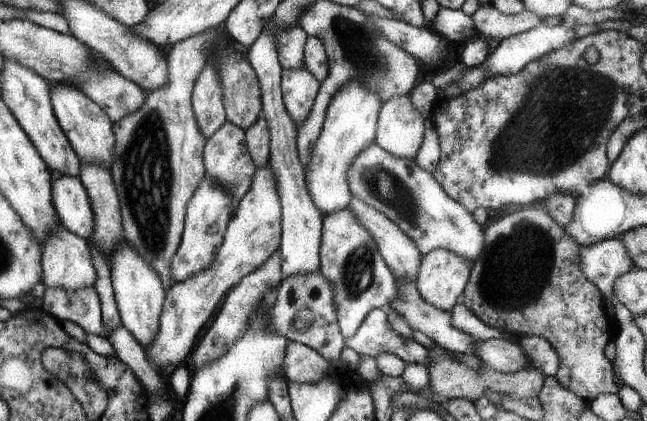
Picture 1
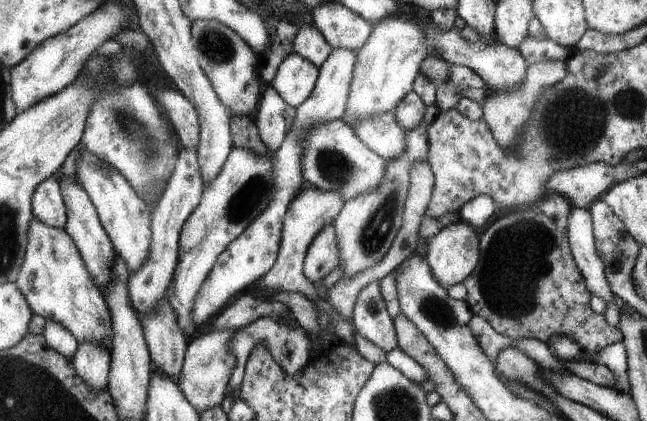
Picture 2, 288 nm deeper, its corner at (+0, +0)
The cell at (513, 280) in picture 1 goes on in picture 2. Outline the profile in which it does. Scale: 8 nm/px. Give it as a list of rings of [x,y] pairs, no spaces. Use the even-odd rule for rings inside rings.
[[[551,192],[531,208],[533,210],[509,212],[493,220],[479,236],[481,258],[477,262],[477,268],[471,270],[471,274],[461,282],[467,290],[465,302],[471,308],[471,314],[481,316],[497,334],[503,334],[507,338],[537,338],[547,344],[555,336],[567,336],[579,346],[581,352],[587,354],[597,354],[603,348],[621,342],[621,330],[609,326],[605,316],[595,314],[589,306],[589,298],[593,294],[583,282],[581,270],[573,260],[567,240],[567,216],[571,212],[567,198]]]

